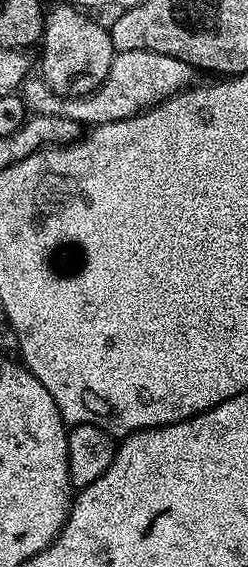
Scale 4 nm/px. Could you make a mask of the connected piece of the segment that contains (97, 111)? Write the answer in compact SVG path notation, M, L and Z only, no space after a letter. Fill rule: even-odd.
M130 49L116 52L114 61L110 61L110 71L106 73L106 79L89 95L58 97L42 77L29 77L24 81L22 98L29 112L37 115L61 115L78 121L81 125L99 125L122 121L126 117L134 117L141 111L158 106L163 99L193 86L192 75L194 69L186 61L178 61L178 57Z

